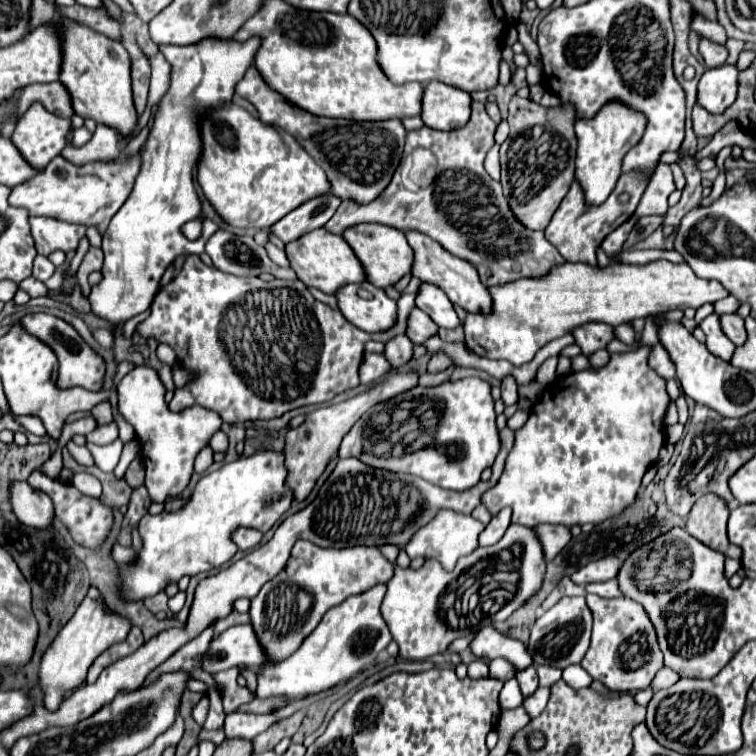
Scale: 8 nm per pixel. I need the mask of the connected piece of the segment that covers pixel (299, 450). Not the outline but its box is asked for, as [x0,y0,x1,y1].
[284,372,418,502]

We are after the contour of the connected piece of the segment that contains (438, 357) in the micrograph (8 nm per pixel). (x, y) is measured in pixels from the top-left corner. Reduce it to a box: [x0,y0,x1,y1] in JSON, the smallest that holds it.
[428,352,454,372]

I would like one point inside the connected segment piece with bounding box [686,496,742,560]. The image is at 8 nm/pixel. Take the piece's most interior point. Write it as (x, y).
(707, 523)

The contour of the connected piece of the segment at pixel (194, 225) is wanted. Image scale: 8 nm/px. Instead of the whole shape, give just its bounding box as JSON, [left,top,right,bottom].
[182,220,202,240]

